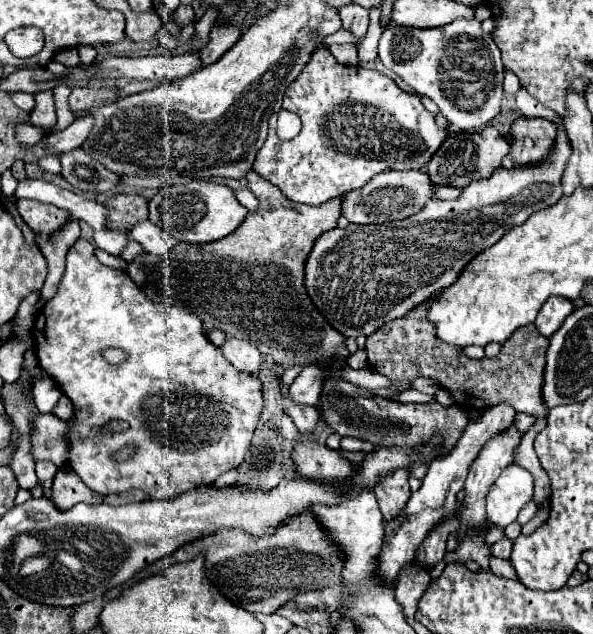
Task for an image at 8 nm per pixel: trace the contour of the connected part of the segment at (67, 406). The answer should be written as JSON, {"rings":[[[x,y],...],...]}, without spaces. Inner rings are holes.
{"rings":[[[62,395],[62,397],[60,397],[60,401],[56,403],[56,407],[52,409],[52,413],[54,413],[58,419],[62,419],[62,421],[68,421],[68,419],[72,417],[72,413],[74,413],[70,399],[68,399],[66,395]]]}

